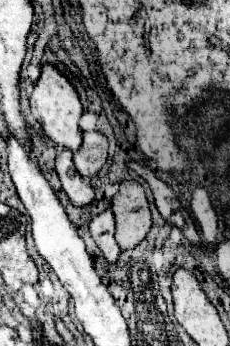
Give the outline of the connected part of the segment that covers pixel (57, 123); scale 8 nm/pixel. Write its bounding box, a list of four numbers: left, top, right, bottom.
[30,64,82,152]

